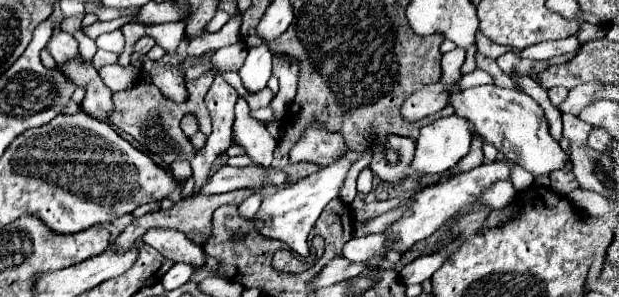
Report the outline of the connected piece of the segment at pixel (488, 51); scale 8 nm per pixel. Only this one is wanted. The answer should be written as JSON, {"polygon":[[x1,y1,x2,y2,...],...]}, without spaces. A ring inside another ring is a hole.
{"polygon":[[476,31,476,47,478,47,478,53,482,53,482,55,486,55,486,57,492,57,492,59,500,57,500,55,506,53,506,51,518,53,518,49,508,49,508,47,500,47,500,45,496,45,496,43,490,43,490,39,486,39,480,31]]}

